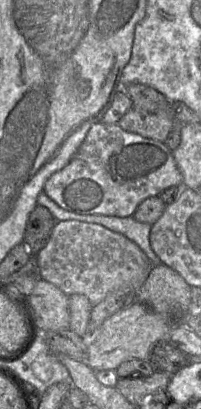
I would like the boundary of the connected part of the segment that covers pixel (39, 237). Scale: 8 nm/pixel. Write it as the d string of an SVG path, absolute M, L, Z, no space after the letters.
M37 204L26 222L23 243L32 255L45 247L57 220L45 207Z

